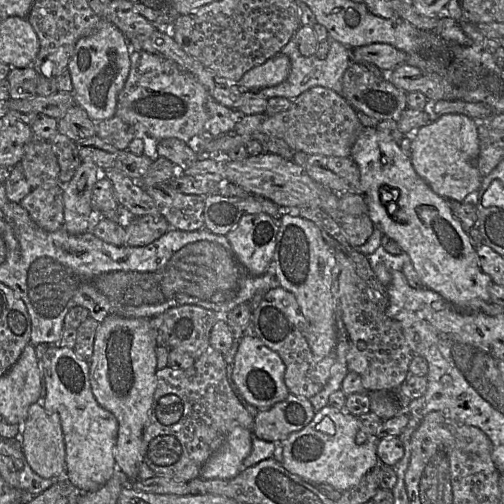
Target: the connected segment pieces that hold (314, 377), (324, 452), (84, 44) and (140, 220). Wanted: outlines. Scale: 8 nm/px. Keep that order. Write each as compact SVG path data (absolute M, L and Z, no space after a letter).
M277 287L264 294L256 295L251 302L251 324L254 328L254 336L277 352L283 360L286 367L284 381L289 392L306 398L316 395L330 378L336 359L336 349L324 358L313 354L307 338L309 322L291 292Z
M327 405L316 411L307 426L277 443L275 458L287 470L308 482L328 484L344 492L356 486L380 463L374 437L360 432L360 423L355 415Z
M101 19L93 32L76 42L67 66L73 85L72 96L74 104L84 109L95 122L115 116L118 95L125 84L130 70L131 51L132 48L128 39L114 24L106 19Z
M160 214L141 217L129 216L125 246L146 246L160 238L170 229L168 222Z

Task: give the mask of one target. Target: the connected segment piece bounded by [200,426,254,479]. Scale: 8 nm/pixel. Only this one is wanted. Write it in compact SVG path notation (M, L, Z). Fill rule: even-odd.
M242 426L234 427L216 452L203 466L203 479L229 479L243 469L243 461L252 449L252 430Z

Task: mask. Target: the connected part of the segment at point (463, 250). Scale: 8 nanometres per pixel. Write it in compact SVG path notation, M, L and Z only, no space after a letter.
M364 127L352 146L350 158L360 171L361 195L366 201L368 214L375 228L399 245L413 264L425 288L433 290L461 309L469 310L469 305L474 300L488 301L491 278L481 270L476 248L468 232L454 217L450 202L437 195L417 174L409 153L375 127Z

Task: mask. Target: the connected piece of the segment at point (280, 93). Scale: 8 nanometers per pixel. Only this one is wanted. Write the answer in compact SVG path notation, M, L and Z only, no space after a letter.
M292 39L281 50L281 54L288 56L290 59L291 68L287 79L279 85L252 93L263 99L281 97L292 100L297 98L303 92L319 86L333 90L341 95L343 75L350 63L352 63L350 60L351 50L352 49L348 49L341 43L331 39L329 40L328 54L324 59L319 59L315 55L306 57L300 54L295 40Z

